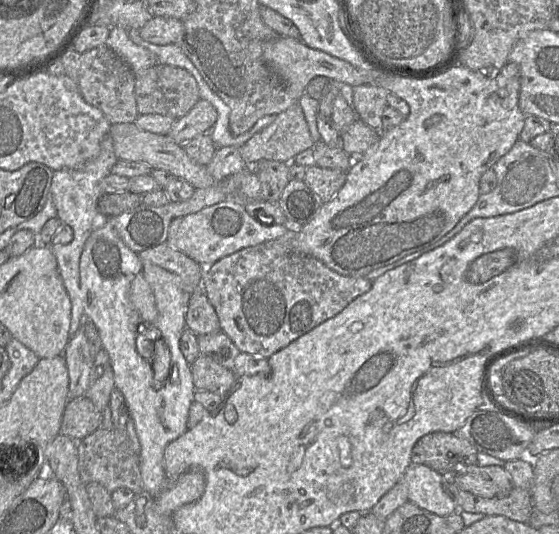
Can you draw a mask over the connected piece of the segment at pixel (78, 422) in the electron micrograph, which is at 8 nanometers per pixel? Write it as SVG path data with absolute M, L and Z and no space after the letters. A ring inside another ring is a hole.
M86 395L69 399L61 422L60 433L81 441L97 430L102 422L102 413Z

